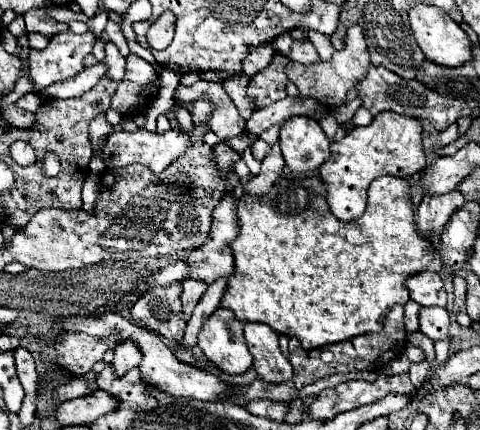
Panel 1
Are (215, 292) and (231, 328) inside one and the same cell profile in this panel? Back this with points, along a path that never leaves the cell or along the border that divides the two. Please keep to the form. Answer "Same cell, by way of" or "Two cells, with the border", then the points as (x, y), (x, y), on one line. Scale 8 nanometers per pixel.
Two cells, with the border (198, 345), (198, 335), (203, 329), (203, 324), (220, 307)

